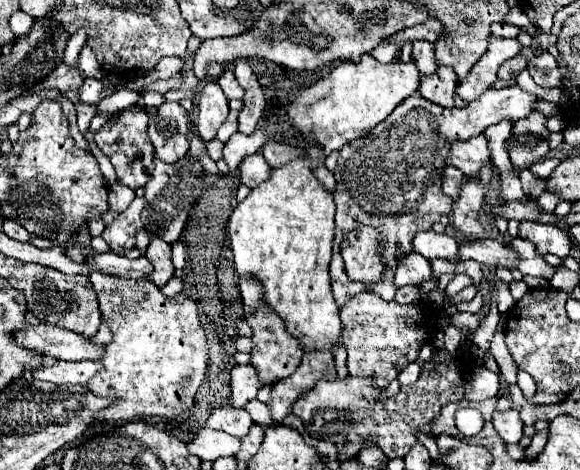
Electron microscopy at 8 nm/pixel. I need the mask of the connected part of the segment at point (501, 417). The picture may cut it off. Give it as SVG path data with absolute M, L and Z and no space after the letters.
M509 408L509 410L505 410L505 412L495 410L495 412L493 412L493 426L495 426L497 434L499 434L507 444L519 442L521 436L523 436L523 422L521 422L519 412L517 412L515 408Z

